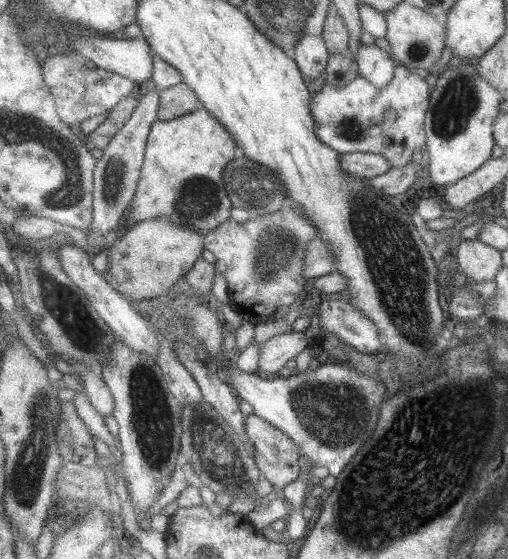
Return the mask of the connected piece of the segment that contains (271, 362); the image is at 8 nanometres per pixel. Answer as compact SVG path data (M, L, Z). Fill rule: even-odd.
M291 330L270 337L263 343L261 350L262 374L280 372L283 366L295 359L311 343L304 331Z

